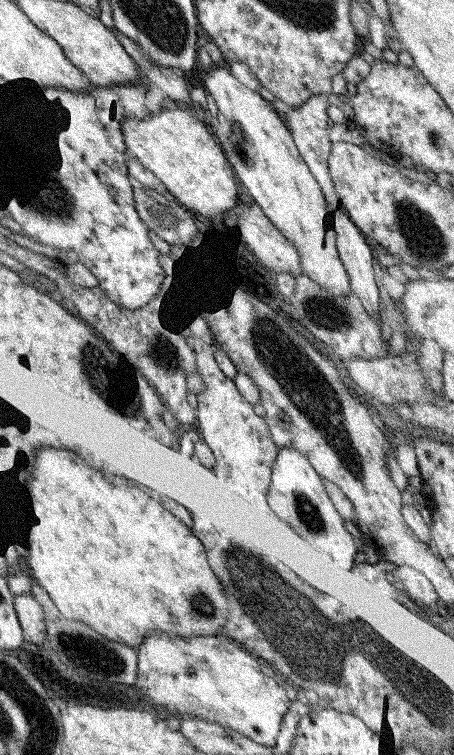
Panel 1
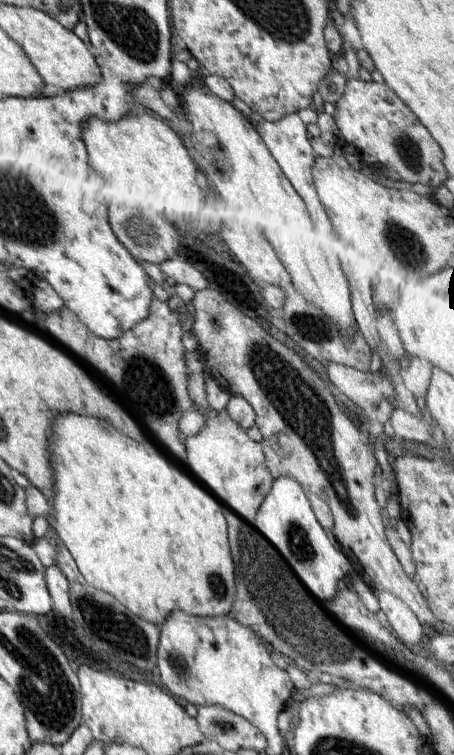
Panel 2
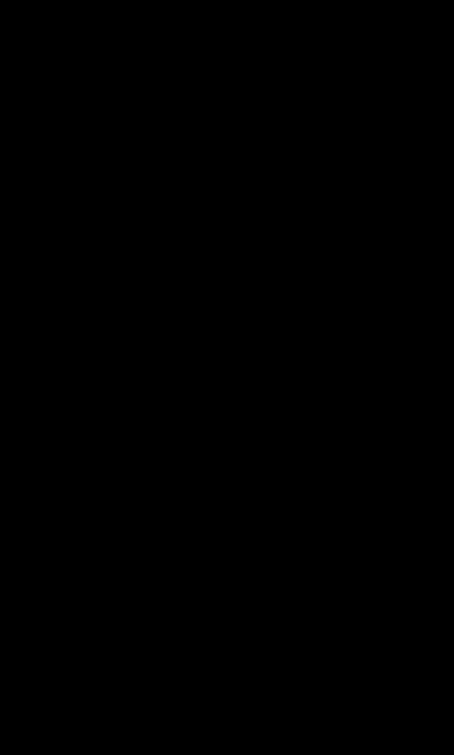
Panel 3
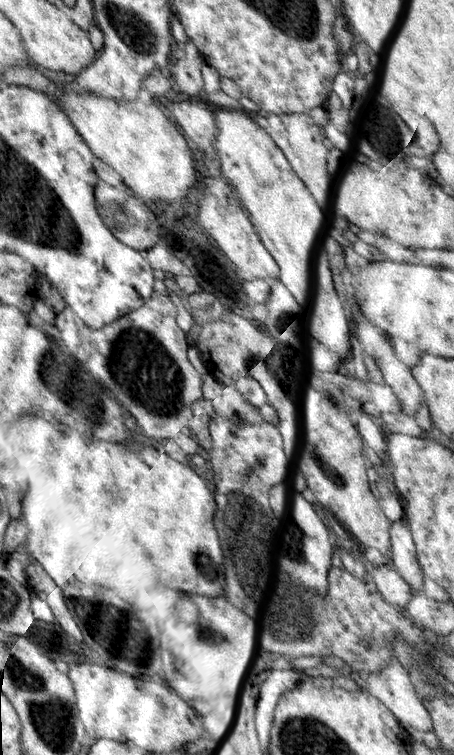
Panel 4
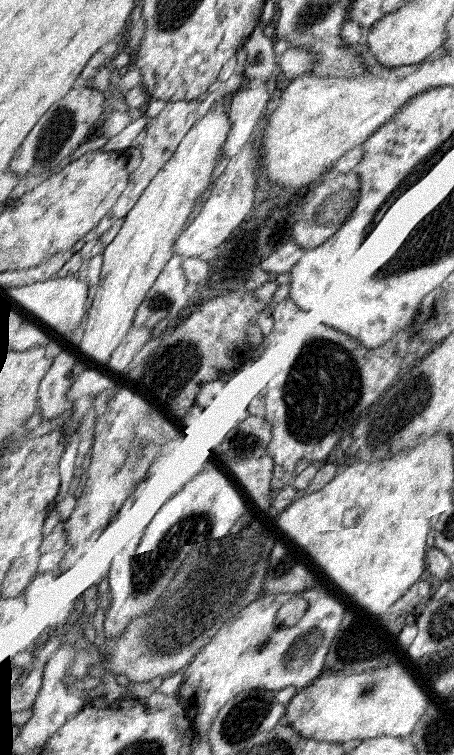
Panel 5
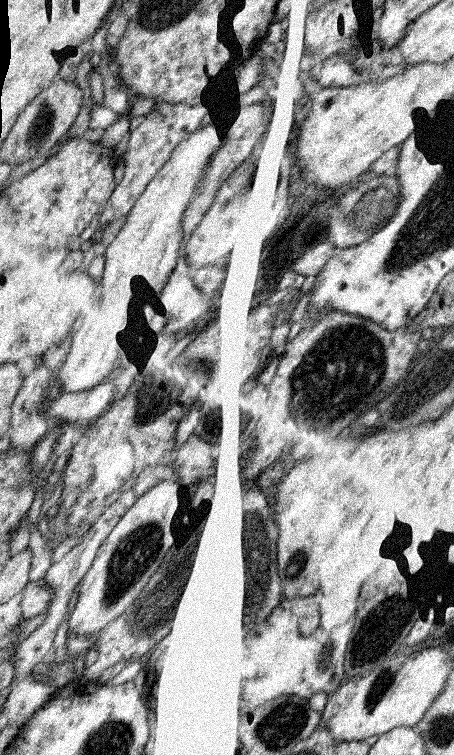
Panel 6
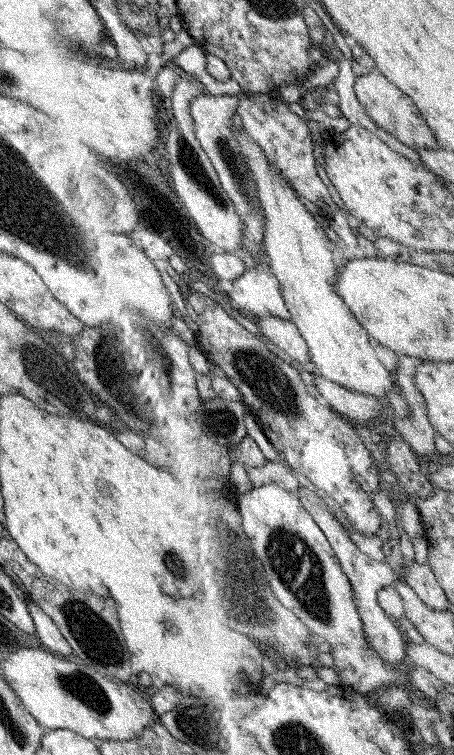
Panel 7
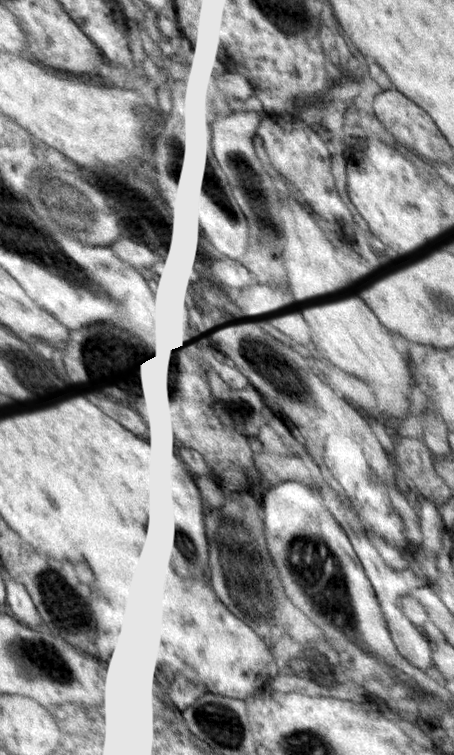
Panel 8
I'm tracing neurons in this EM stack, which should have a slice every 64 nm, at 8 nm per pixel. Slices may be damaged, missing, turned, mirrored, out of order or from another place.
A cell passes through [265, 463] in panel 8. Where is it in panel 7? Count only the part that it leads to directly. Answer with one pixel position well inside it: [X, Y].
[275, 472]

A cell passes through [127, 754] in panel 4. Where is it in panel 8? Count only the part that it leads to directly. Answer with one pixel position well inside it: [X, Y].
[20, 726]

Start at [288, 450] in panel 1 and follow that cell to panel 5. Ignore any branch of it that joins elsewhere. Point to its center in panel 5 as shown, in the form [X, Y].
[182, 533]

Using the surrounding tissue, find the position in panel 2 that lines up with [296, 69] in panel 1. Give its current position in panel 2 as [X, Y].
[277, 85]

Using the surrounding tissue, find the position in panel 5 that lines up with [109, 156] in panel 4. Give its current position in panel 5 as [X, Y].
[334, 148]

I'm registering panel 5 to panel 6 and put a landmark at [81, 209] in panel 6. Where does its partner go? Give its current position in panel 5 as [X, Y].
[89, 208]

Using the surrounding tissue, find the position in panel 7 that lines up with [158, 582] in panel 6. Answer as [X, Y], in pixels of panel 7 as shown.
[266, 584]

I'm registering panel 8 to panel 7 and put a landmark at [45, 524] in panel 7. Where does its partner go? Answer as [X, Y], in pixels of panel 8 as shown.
[30, 492]

